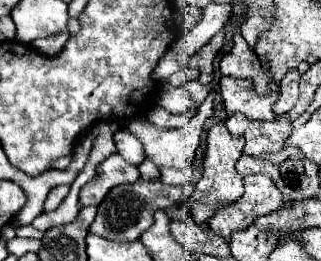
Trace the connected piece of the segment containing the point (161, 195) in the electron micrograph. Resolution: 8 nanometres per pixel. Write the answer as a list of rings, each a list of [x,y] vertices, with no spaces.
[[[139,179],[133,185],[119,185],[113,187],[103,203],[99,205],[97,217],[91,223],[89,231],[95,235],[101,235],[105,239],[119,239],[119,241],[135,241],[139,235],[153,223],[153,211],[171,207],[181,197],[181,187],[165,185],[161,179],[143,181]]]

